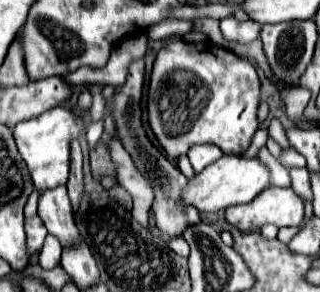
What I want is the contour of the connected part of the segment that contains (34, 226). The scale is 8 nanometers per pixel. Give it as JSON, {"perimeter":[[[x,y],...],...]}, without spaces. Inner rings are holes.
{"perimeter":[[[36,215],[36,217],[26,219],[26,223],[24,223],[24,225],[26,225],[28,251],[30,251],[30,253],[40,251],[40,247],[42,247],[42,243],[44,243],[44,239],[46,239],[46,235],[48,235],[48,231],[46,231],[46,227],[44,227],[42,219]]]}

